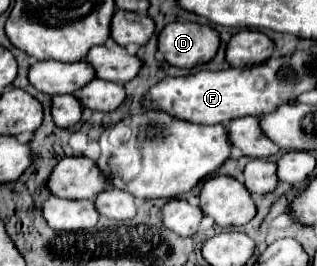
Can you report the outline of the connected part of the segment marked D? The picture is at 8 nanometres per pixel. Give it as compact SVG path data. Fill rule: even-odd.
M172 22L158 38L158 50L176 68L194 68L210 62L220 48L218 32L208 24Z

